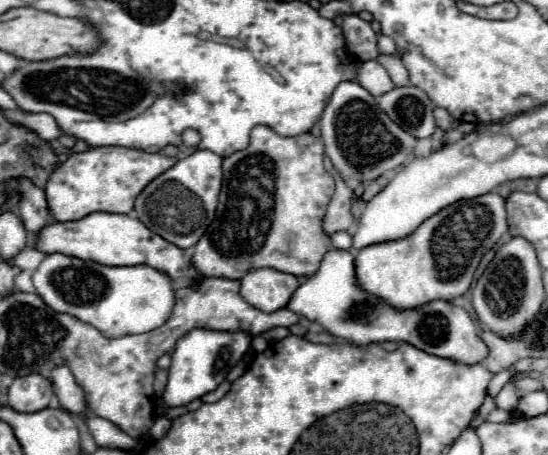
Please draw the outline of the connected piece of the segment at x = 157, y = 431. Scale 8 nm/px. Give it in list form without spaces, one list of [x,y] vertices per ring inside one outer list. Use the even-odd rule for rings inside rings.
[[[159,417],[159,419],[153,423],[153,427],[149,429],[149,437],[151,437],[151,439],[161,439],[161,437],[169,431],[169,425],[171,425],[171,421],[169,421],[167,417]]]

